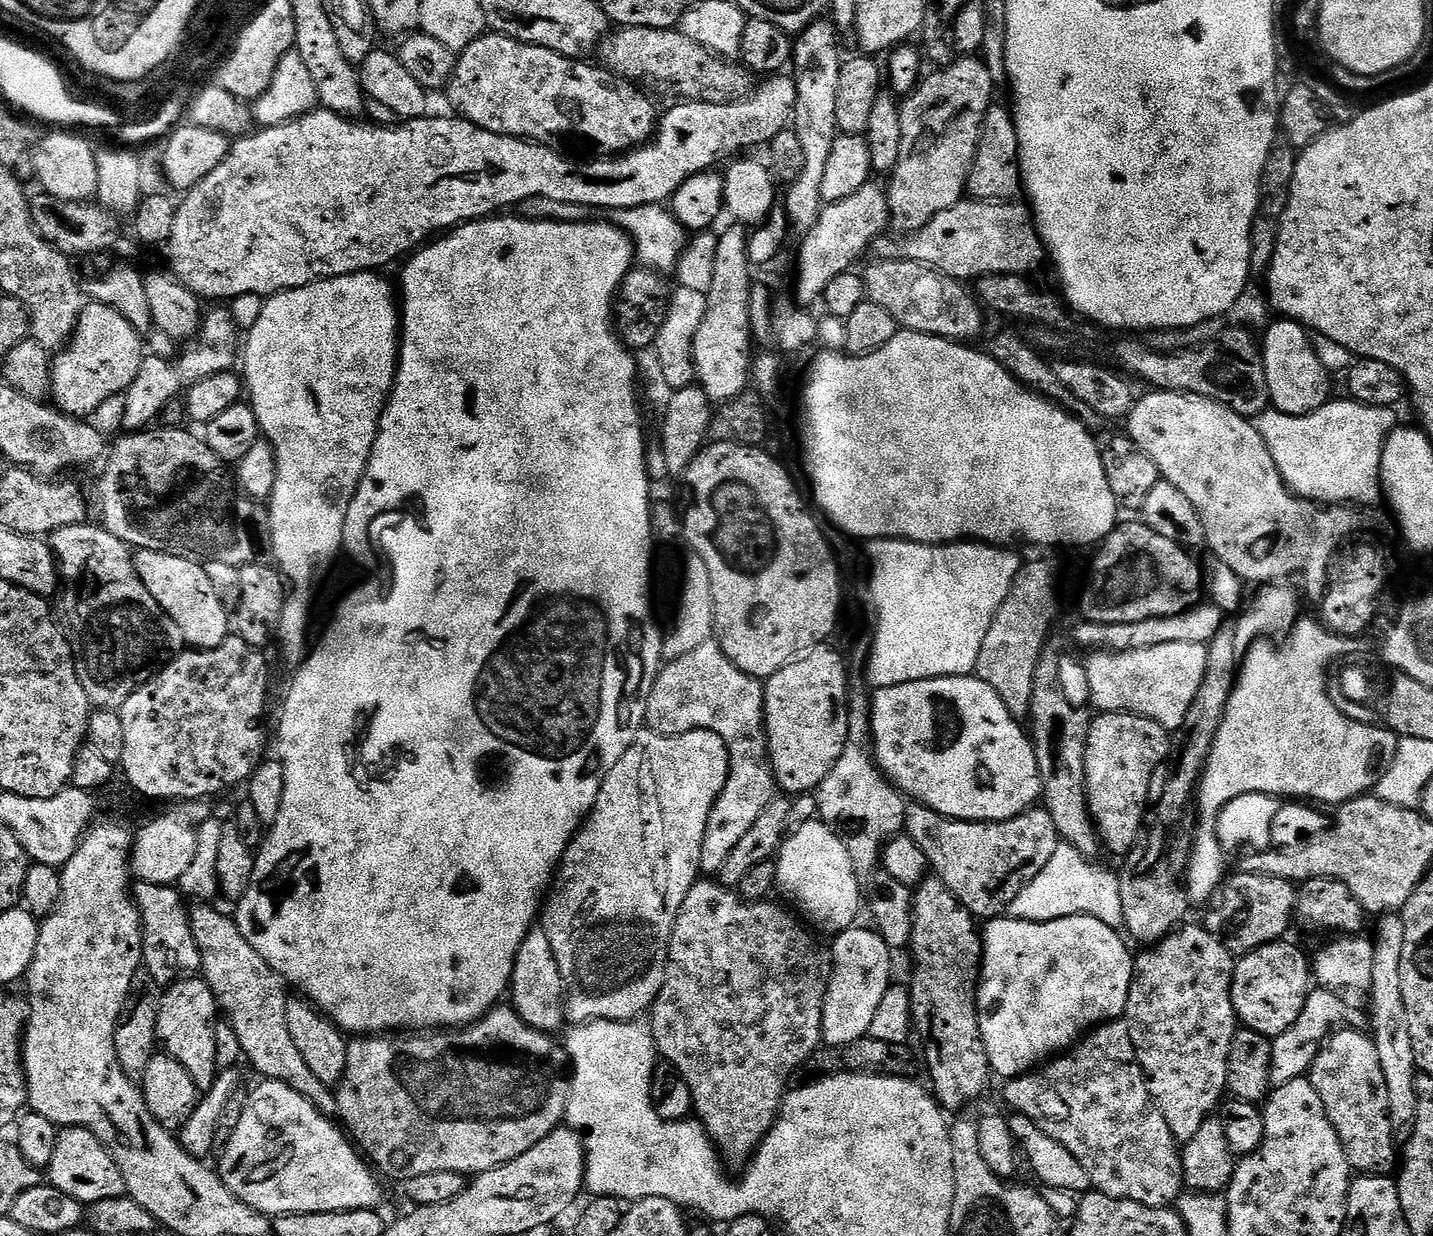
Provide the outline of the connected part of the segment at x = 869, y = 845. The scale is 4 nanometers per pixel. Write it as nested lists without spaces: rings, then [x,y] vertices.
[[[853,687],[848,693],[846,746],[842,750],[842,758],[834,762],[834,770],[830,770],[830,774],[826,774],[826,778],[820,783],[815,797],[820,807],[819,819],[832,829],[832,833],[842,842],[842,846],[846,846],[850,862],[854,862],[856,877],[862,882],[868,882],[881,867],[884,848],[889,840],[904,832],[906,797],[899,788],[888,781],[884,771],[876,765],[876,753],[872,751],[872,701],[869,689],[864,688]]]

